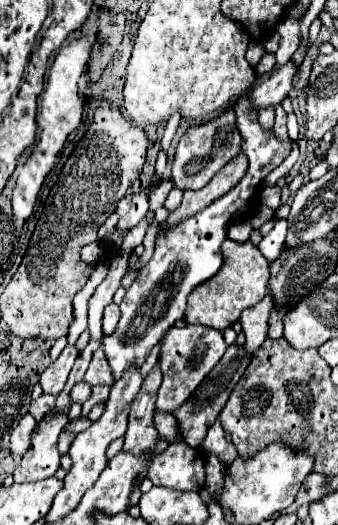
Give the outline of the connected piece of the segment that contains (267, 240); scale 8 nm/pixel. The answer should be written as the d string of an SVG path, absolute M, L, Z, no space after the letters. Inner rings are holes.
M278 219L276 225L274 225L274 229L268 235L264 235L264 239L260 241L258 249L262 251L262 255L268 261L278 259L280 251L284 249L284 235L286 235L286 231L288 231L288 221L286 219Z

